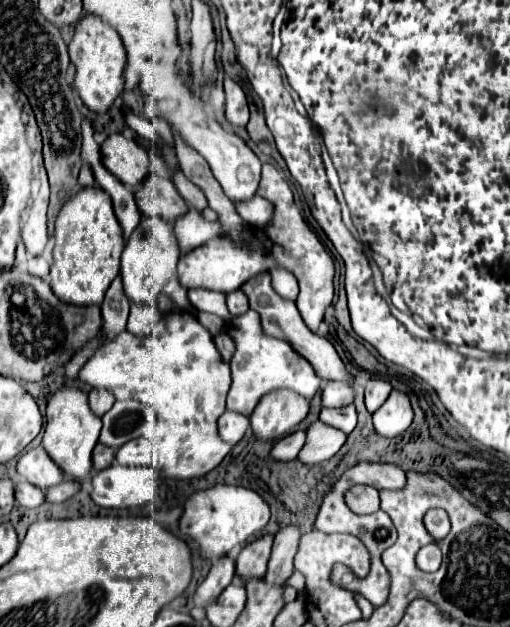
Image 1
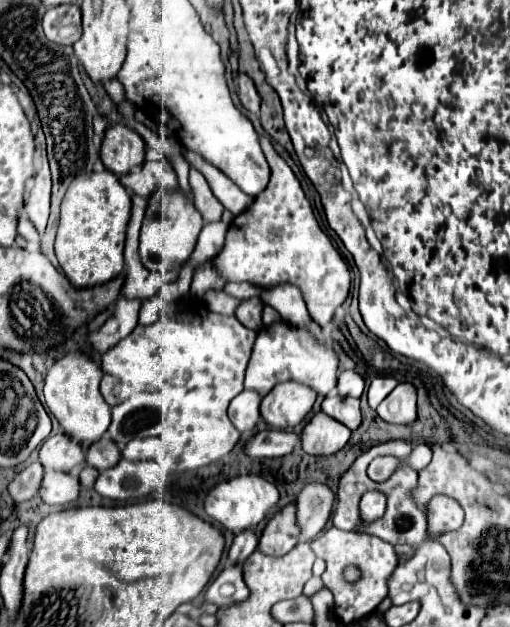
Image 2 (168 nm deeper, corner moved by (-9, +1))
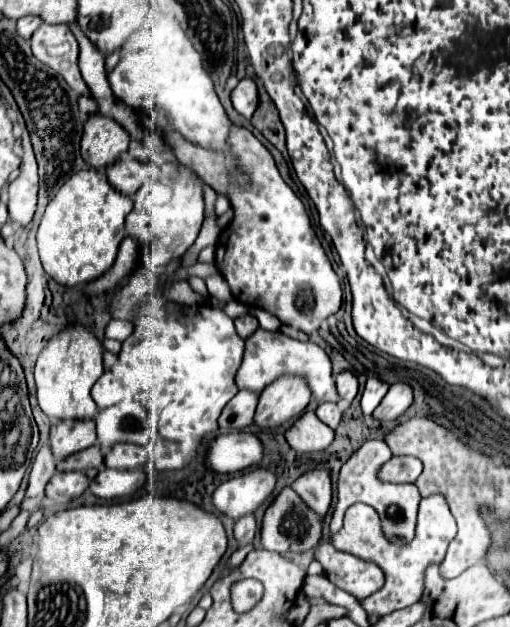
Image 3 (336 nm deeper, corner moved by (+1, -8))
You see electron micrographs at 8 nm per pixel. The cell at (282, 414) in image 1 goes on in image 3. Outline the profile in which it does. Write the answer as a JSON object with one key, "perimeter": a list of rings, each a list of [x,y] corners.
{"perimeter":[[[285,374],[273,380],[259,398],[255,424],[261,428],[275,428],[289,418],[301,414],[311,400],[311,390],[305,376]]]}

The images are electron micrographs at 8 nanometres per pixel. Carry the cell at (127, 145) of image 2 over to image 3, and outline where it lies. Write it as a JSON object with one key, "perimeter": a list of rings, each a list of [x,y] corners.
{"perimeter":[[[91,114],[85,120],[81,138],[81,156],[93,168],[107,168],[129,146],[129,132],[109,116]]]}

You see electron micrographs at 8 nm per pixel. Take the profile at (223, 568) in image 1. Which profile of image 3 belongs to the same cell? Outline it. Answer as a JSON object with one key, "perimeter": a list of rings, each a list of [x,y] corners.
{"perimeter":[[[247,514],[247,516],[239,518],[235,522],[235,538],[237,538],[239,546],[253,542],[255,530],[257,530],[257,522],[255,522],[255,516],[253,514]]]}

